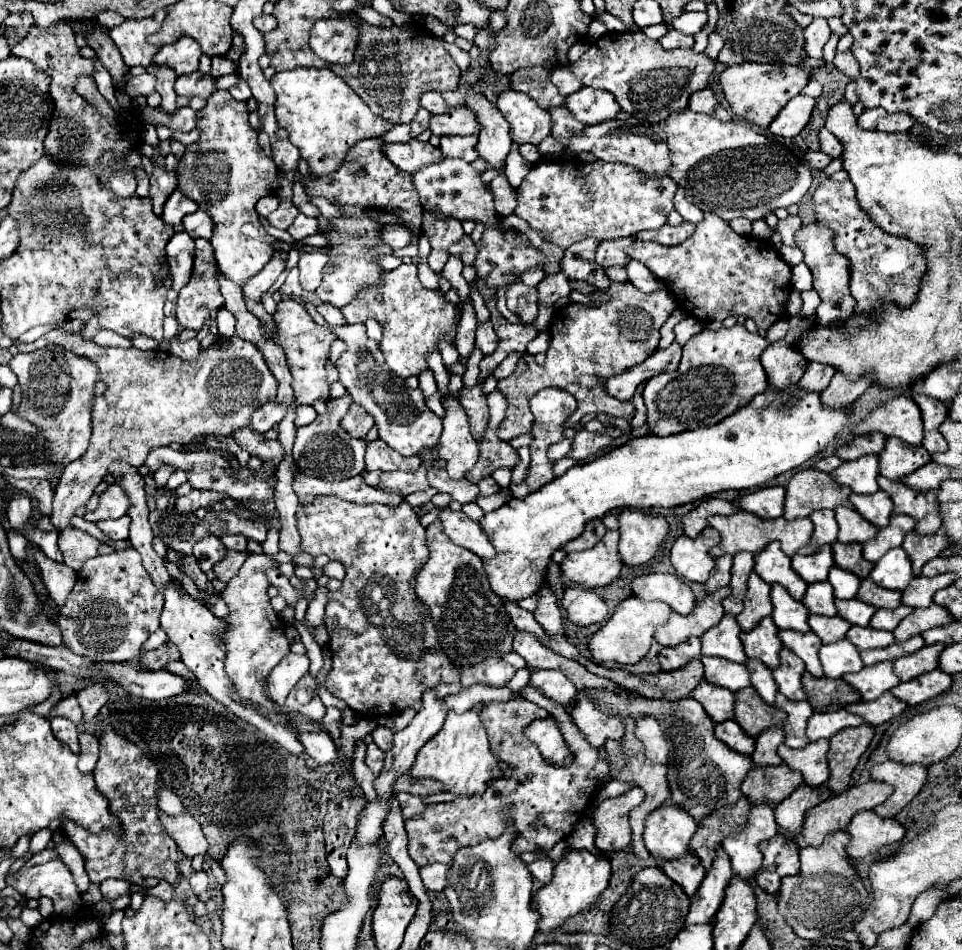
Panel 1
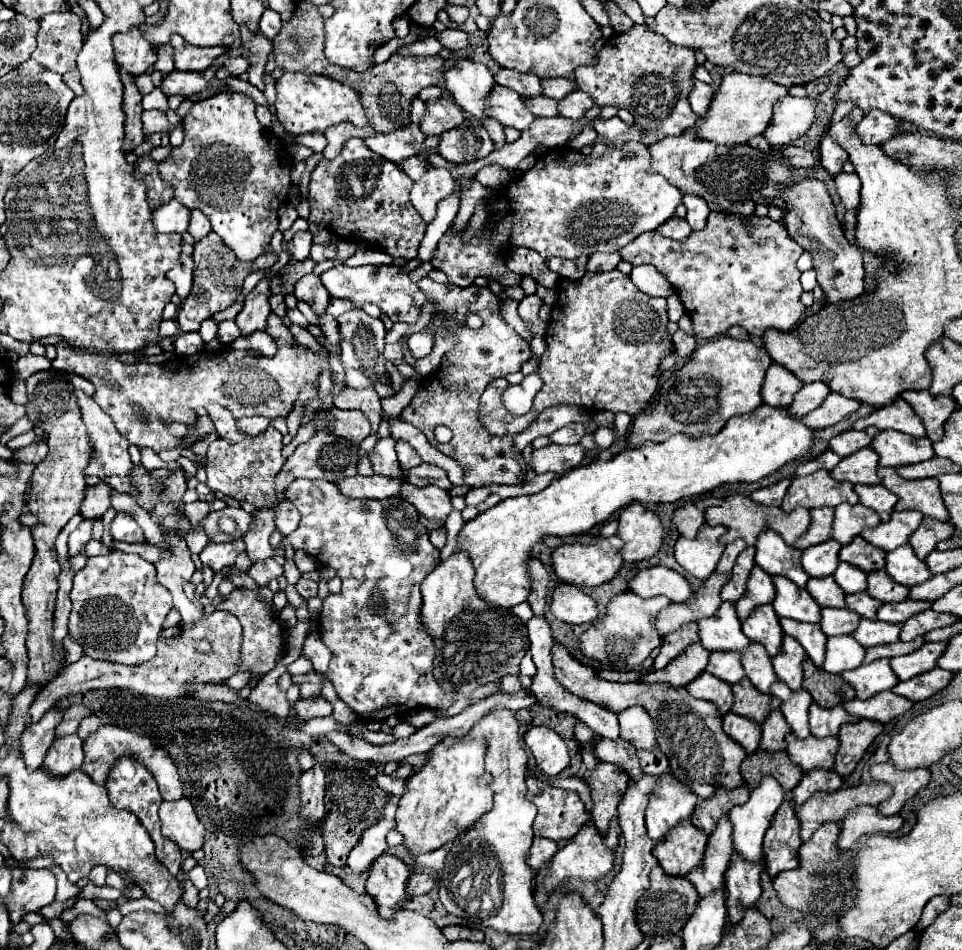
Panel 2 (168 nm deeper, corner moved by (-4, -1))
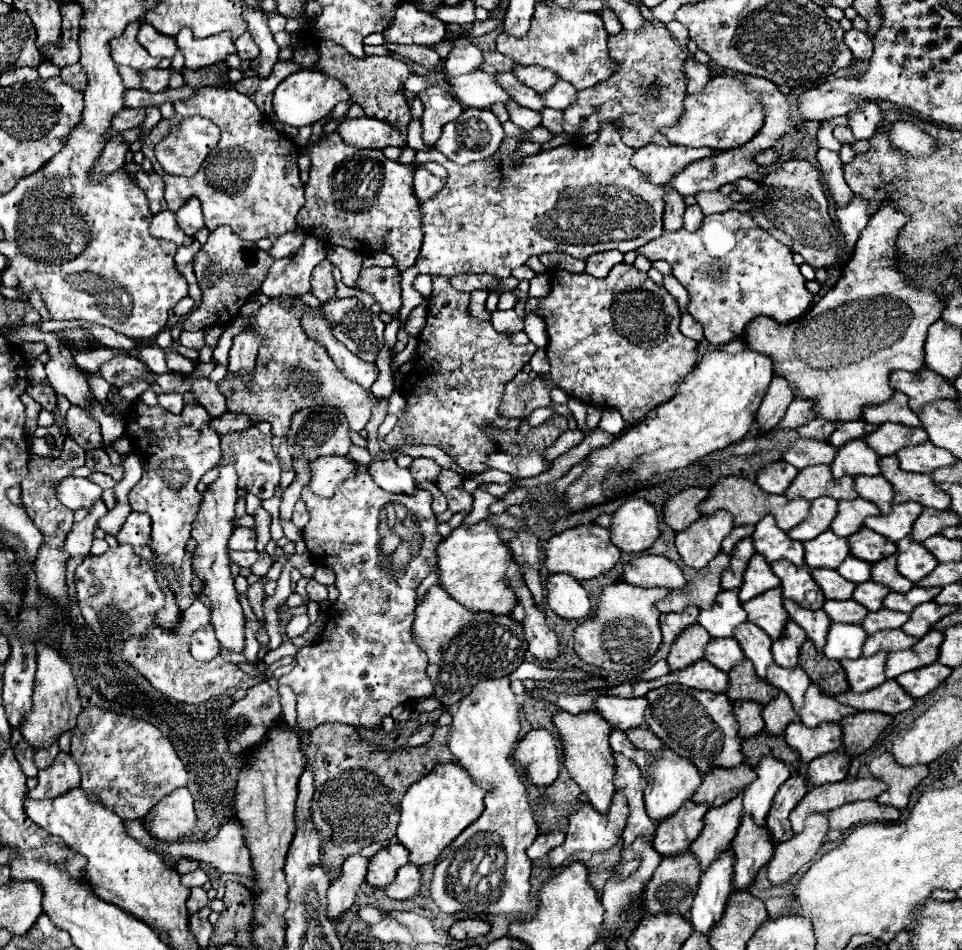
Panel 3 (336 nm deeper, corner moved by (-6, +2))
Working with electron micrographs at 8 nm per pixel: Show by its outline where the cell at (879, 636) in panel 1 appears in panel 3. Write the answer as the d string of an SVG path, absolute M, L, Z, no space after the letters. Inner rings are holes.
M880 609L880 611L874 611L870 613L864 621L862 621L862 627L868 635L876 633L876 631L882 631L882 629L898 629L902 627L906 621L908 621L908 613L900 613L900 611L890 611L890 609Z

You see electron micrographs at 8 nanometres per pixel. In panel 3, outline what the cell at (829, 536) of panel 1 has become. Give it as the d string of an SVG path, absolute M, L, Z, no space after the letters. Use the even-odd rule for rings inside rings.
M818 497L810 503L810 513L808 517L796 525L794 529L788 531L788 537L796 541L810 541L818 537L822 531L830 529L832 519L836 517L838 511L838 501L832 497Z

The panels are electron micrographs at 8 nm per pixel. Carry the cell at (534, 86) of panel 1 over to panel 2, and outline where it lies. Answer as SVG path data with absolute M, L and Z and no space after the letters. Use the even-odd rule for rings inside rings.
M500 70L494 78L496 78L496 84L516 90L522 98L542 96L542 84L540 84L542 80L534 74L518 72L518 70Z

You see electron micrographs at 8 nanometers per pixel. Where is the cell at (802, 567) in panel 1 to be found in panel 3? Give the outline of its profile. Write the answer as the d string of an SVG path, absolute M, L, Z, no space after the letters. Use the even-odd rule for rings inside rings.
M824 531L812 541L806 541L804 551L806 551L806 565L810 569L818 569L818 567L838 569L842 559L850 553L848 541L836 537L832 531Z

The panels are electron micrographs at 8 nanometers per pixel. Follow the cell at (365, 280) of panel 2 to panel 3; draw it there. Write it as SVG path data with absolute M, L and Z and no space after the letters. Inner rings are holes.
M370 267L360 271L358 289L366 291L374 297L374 301L382 307L382 311L394 315L402 307L400 297L400 271L396 267L382 269L382 267Z

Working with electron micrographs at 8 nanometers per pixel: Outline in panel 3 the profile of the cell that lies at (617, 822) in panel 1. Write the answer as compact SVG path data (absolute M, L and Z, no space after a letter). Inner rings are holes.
M558 711L552 715L552 721L554 721L558 735L562 739L566 771L580 785L580 789L588 797L588 801L600 813L608 813L612 795L616 791L614 781L612 781L612 777L614 777L614 753L612 753L612 747L608 743L612 727L596 711L584 711L578 715L572 715L568 711Z

